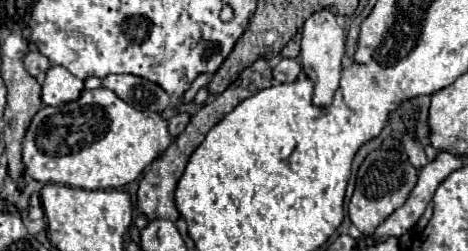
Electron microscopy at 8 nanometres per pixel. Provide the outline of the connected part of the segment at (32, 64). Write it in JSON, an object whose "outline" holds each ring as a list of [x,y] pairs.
{"outline":[[[31,51],[31,53],[25,55],[25,69],[27,69],[33,77],[37,77],[37,75],[43,73],[43,71],[47,71],[49,67],[51,67],[49,59],[47,59],[45,55],[41,55],[39,51]]]}

